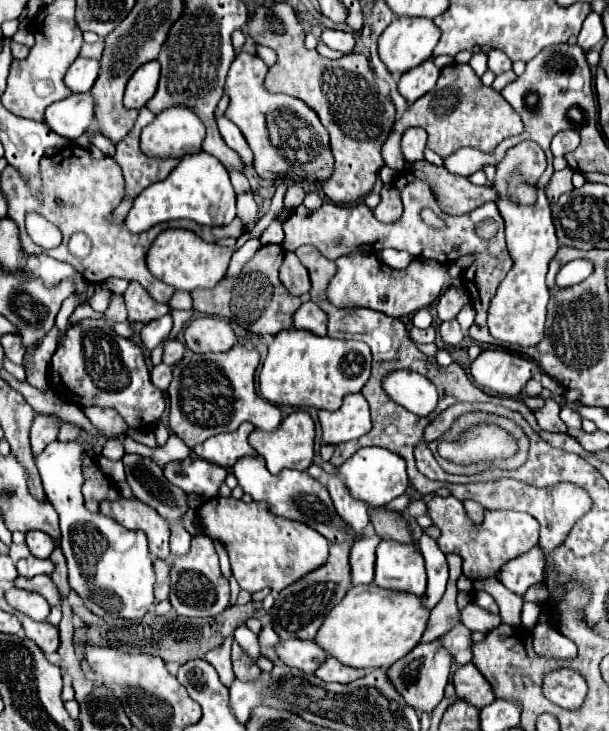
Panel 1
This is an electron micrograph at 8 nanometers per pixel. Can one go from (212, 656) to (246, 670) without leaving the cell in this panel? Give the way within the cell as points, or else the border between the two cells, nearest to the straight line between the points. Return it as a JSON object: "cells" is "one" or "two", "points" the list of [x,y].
{"cells":"two","points":[[235,641],[231,647],[231,659],[235,677]]}

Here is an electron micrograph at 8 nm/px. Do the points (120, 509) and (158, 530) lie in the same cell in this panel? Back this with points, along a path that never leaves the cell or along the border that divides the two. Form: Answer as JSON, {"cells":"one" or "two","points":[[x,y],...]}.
{"cells":"one","points":[[138,518]]}

